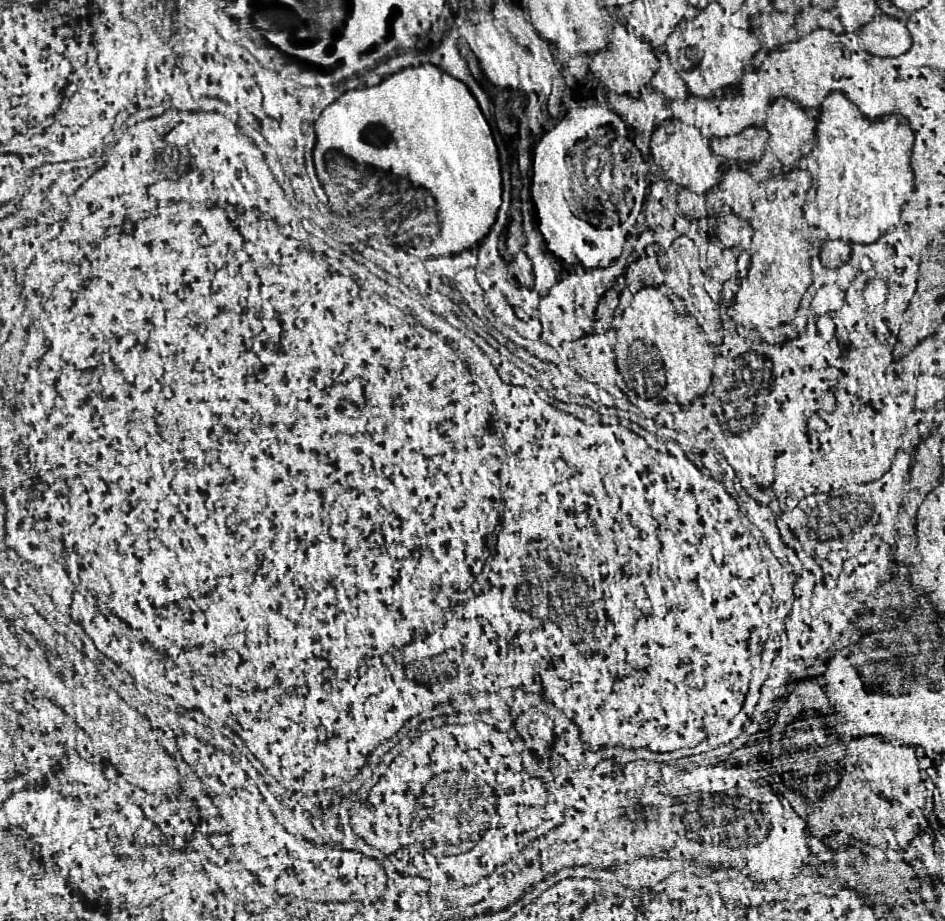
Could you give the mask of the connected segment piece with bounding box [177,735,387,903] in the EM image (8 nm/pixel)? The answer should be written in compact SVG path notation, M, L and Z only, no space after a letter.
M195 735L181 737L177 747L185 763L193 769L197 779L201 779L205 793L213 803L217 803L217 807L221 807L221 815L225 815L225 821L231 827L231 839L237 843L241 863L263 887L269 887L269 891L277 891L279 895L293 895L323 903L375 903L381 899L387 887L387 875L375 859L345 847L289 833L261 801L257 787L245 771L221 749L211 747Z

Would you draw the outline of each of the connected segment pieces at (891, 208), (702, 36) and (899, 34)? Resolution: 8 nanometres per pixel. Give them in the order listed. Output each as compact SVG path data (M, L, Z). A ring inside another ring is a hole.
M827 95L817 139L807 155L807 171L813 179L813 195L805 205L807 223L847 245L873 243L879 231L899 223L903 205L913 191L909 163L913 147L913 131L897 113L865 117L845 95Z
M709 5L697 17L685 19L677 27L673 27L665 45L675 69L683 75L691 95L695 97L711 95L713 91L733 85L741 69L759 49L757 37L747 29L733 27L717 5Z
M879 17L859 31L861 49L873 57L899 57L911 47L911 35L899 19Z

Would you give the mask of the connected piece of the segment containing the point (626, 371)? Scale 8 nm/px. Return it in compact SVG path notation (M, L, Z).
M641 287L623 309L623 315L617 323L617 369L625 383L637 395L645 395L649 399L669 401L669 403L691 403L697 397L705 395L711 385L711 351L701 333L693 331L686 323L686 318L675 312L668 295L657 287Z

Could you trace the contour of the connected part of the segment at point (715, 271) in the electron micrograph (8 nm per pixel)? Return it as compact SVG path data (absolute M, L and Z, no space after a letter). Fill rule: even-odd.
M725 249L725 251L723 251L723 261L711 269L711 277L713 277L715 281L723 283L723 281L729 279L733 273L735 273L735 251Z

